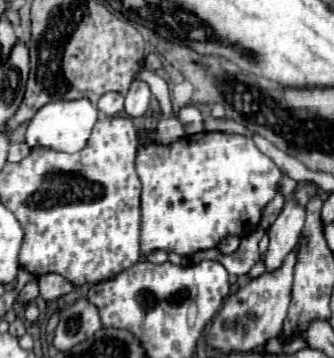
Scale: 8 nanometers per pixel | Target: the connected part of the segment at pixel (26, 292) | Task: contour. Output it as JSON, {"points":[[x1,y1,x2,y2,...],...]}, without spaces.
{"points":[[34,278,34,280,30,280,30,282,20,290,18,298,20,298,20,302,30,302,30,300,34,300,38,294,40,294,40,288,38,288,38,280]]}

